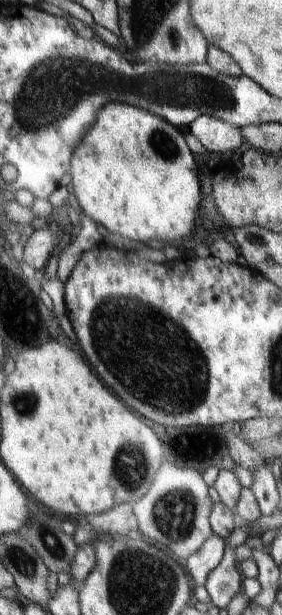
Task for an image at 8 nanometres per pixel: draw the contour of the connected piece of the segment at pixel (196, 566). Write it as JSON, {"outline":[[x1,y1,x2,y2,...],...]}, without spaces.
{"outline":[[215,533,205,540,205,544,195,554,183,562,187,574,193,578,197,586,205,586,207,576,217,568,223,558,225,540]]}

